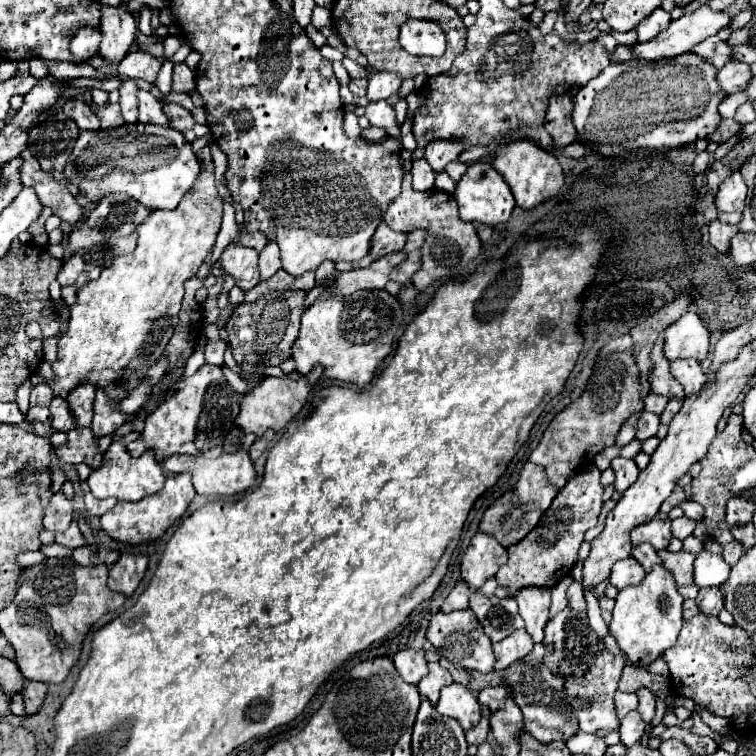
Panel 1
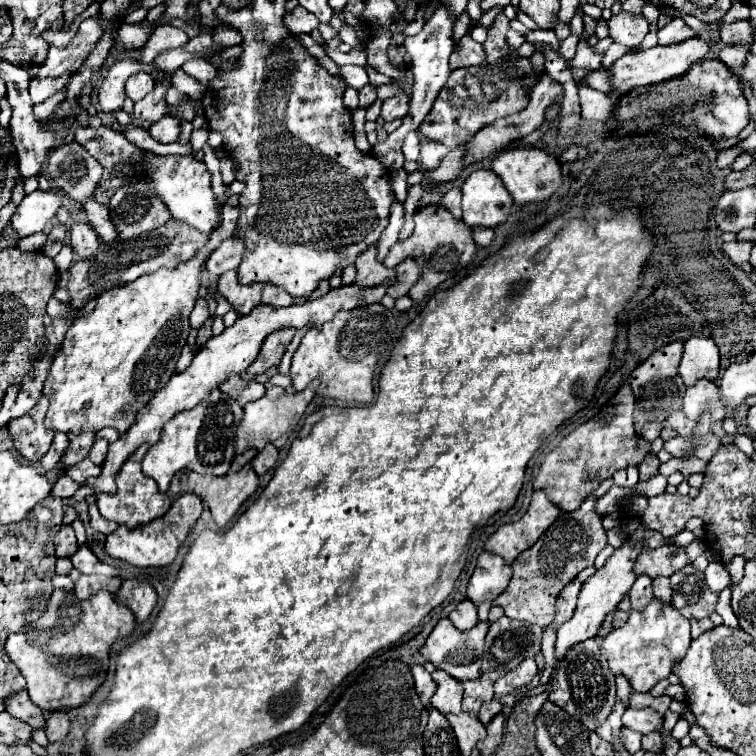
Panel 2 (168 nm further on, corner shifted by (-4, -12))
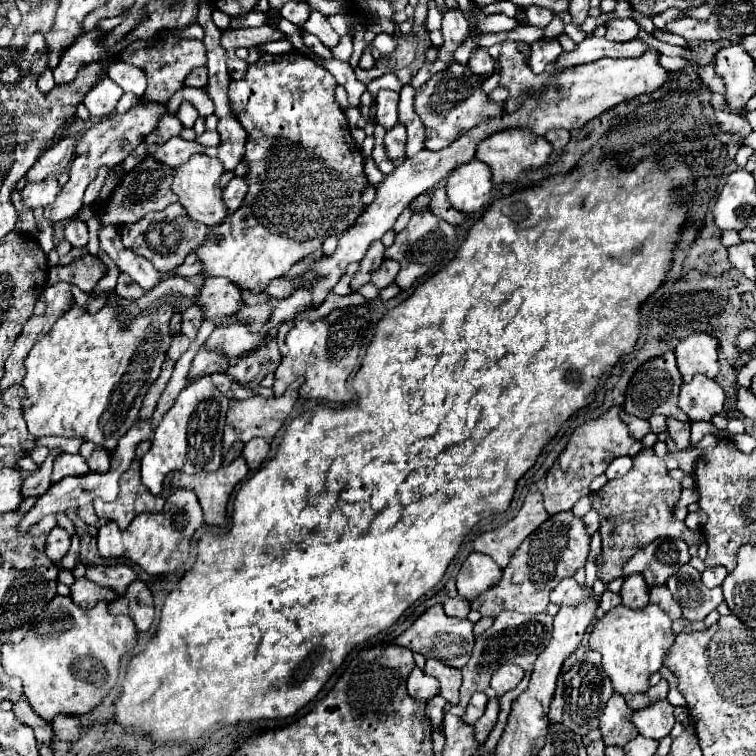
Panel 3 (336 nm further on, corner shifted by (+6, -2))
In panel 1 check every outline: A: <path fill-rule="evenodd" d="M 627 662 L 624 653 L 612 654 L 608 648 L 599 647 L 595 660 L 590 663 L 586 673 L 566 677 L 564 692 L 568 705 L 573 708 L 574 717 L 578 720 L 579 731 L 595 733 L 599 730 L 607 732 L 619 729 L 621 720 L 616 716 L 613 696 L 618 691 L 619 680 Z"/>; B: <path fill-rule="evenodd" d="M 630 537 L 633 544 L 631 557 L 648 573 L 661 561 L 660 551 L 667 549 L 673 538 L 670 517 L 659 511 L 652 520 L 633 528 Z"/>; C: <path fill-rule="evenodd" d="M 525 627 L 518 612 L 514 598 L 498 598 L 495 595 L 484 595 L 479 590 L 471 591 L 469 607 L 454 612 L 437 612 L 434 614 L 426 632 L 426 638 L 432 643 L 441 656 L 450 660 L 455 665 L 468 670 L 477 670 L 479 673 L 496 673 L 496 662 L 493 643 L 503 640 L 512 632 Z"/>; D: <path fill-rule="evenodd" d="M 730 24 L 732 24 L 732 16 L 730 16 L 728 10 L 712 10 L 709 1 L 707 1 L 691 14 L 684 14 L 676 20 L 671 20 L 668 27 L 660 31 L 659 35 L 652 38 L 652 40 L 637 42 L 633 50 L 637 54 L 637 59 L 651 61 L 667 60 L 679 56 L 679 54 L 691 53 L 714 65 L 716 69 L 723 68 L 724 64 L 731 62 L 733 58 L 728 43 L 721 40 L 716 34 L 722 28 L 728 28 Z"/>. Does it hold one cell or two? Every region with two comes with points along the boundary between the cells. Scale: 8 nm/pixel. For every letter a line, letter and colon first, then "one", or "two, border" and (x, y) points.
A: one
B: two, border (633, 546), (646, 542), (659, 552)
C: two, border (469, 607), (480, 625), (492, 643)
D: two, border (715, 35), (704, 38), (690, 50), (691, 52)

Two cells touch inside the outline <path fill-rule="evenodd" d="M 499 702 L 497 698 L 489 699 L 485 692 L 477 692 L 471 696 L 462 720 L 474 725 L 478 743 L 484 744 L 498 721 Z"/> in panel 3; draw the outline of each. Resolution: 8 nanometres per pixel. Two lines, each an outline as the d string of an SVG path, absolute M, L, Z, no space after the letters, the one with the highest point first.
M485 692L474 693L471 696L470 703L466 707L465 714L462 715L462 720L466 724L475 724L482 717L482 714L484 714L488 699Z
M497 698L488 699L488 703L482 717L474 725L475 737L478 743L484 744L488 735L492 732L498 721L499 702Z

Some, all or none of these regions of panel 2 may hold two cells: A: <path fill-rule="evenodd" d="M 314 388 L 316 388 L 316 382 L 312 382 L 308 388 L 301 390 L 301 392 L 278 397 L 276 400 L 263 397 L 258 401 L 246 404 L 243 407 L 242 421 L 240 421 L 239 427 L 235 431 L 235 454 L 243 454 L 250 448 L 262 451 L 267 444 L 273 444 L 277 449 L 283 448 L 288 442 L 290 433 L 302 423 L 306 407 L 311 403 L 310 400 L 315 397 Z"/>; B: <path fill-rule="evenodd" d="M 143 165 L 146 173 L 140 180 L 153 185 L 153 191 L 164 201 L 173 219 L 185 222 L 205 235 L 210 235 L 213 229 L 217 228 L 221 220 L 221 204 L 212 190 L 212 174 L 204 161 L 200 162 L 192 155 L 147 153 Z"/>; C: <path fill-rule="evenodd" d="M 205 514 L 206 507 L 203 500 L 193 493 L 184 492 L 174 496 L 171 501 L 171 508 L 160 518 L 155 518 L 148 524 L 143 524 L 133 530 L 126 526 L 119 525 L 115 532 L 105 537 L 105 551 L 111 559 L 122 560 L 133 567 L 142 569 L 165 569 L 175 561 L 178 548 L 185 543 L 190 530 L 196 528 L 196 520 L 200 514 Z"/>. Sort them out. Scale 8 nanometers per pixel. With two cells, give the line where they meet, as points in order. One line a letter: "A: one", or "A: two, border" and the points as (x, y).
A: one
B: one
C: one

